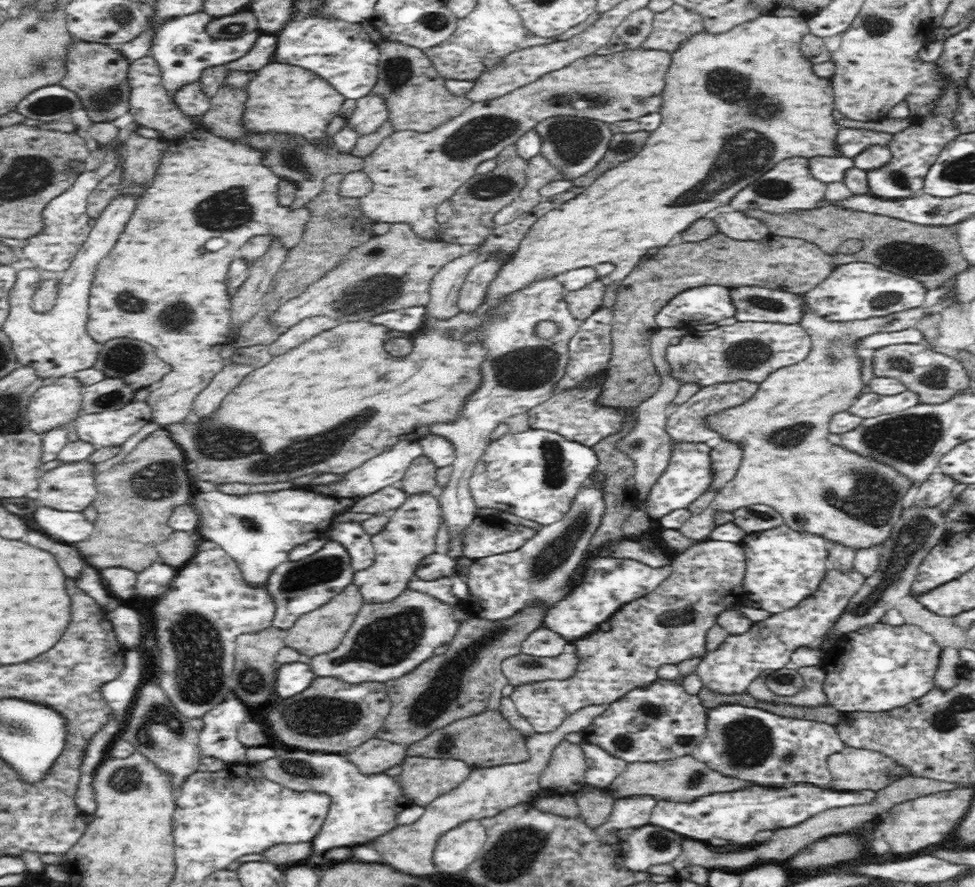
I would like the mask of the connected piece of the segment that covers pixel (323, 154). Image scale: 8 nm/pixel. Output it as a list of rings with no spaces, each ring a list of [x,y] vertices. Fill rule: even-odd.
[[[272,136],[272,138],[252,138],[254,146],[264,146],[268,150],[268,158],[264,162],[268,162],[268,168],[274,170],[276,176],[282,176],[289,181],[295,183],[297,189],[294,193],[293,201],[286,206],[289,212],[294,210],[306,210],[315,198],[318,198],[324,190],[325,178],[334,173],[342,173],[363,170],[364,159],[352,155],[350,152],[344,154],[342,152],[333,152],[327,144],[324,147],[312,146],[302,137],[288,138],[288,136]]]

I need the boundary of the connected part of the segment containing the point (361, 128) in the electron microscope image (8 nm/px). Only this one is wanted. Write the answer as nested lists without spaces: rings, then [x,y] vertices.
[[[365,95],[356,101],[356,108],[346,122],[361,135],[375,132],[389,120],[387,101],[380,95]]]

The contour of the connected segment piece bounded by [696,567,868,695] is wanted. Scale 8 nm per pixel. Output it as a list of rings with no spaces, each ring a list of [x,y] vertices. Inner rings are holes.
[[[836,567],[826,569],[826,575],[817,589],[790,610],[770,615],[762,622],[755,622],[748,632],[729,635],[718,650],[708,652],[698,664],[696,673],[702,684],[722,694],[741,693],[762,672],[780,670],[791,665],[790,655],[798,646],[819,648],[832,623],[844,612],[850,598],[866,583],[867,576],[852,568],[843,571]],[[784,654],[784,656],[782,656]]]

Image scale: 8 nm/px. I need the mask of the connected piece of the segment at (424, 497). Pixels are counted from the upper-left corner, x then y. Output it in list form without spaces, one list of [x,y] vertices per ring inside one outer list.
[[[437,490],[411,494],[406,498],[399,510],[388,515],[386,526],[371,535],[372,550],[375,553],[373,564],[366,570],[356,571],[354,576],[353,584],[358,587],[366,603],[388,602],[396,598],[396,595],[408,588],[408,582],[415,578],[414,572],[418,562],[424,555],[436,551],[436,531],[439,520],[443,517]]]

